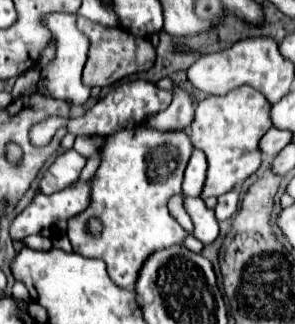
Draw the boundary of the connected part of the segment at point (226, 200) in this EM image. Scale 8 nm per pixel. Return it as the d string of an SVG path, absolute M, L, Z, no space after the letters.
M235 186L233 190L229 190L227 194L221 194L217 198L217 206L215 206L215 216L217 220L227 220L229 216L233 216L233 212L237 210L237 202L239 202L239 192L241 186Z

